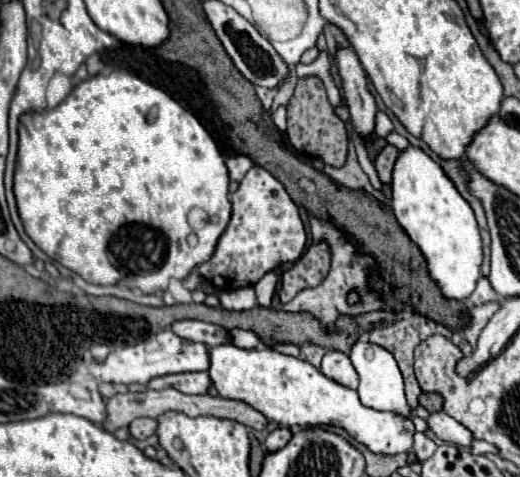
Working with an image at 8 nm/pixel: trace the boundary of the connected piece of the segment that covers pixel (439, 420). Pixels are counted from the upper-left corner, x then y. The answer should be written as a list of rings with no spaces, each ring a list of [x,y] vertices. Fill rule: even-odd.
[[[434,412],[426,420],[430,424],[430,430],[436,432],[436,436],[442,438],[444,442],[460,444],[460,446],[468,448],[472,444],[472,440],[474,440],[472,432],[468,432],[468,428],[464,428],[460,422],[456,422],[446,412]]]

